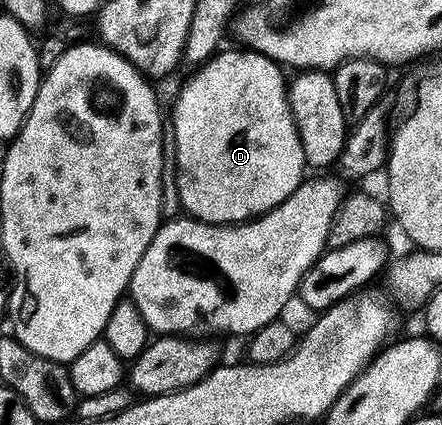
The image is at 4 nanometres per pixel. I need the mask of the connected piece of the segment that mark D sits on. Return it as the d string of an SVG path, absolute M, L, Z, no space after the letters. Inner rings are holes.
M236 48L237 50L225 50L213 55L202 62L192 71L193 75L181 86L177 94L177 103L173 106L173 146L177 149L177 195L181 201L180 209L190 218L197 218L200 222L210 222L216 226L231 226L238 222L247 222L261 217L268 210L275 209L280 202L287 200L299 188L307 174L307 163L304 150L301 147L300 132L293 121L292 109L289 107L289 95L287 93L287 78L284 78L282 67L272 62L265 54L258 50L248 48Z

